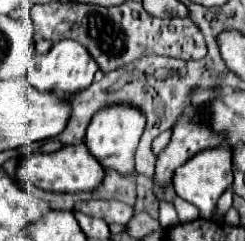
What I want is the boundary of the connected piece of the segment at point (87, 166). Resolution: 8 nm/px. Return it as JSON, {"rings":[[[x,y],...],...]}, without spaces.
{"rings":[[[78,144],[64,146],[52,154],[32,154],[24,158],[18,166],[18,178],[24,180],[26,184],[52,192],[92,192],[102,184],[104,168],[96,158],[92,158],[86,144]]]}

